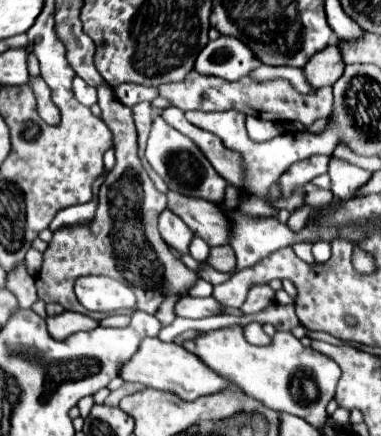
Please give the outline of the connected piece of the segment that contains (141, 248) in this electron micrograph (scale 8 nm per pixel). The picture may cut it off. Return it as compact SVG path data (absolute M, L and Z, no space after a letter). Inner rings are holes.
M97 87L97 89L99 89L101 119L105 121L105 125L113 133L113 149L115 149L117 165L109 171L105 183L101 185L99 207L97 207L95 219L89 225L65 227L65 229L59 229L59 231L53 233L53 239L49 241L49 245L47 245L47 249L43 253L43 267L35 277L35 285L37 285L39 299L43 299L45 303L59 303L67 311L85 313L91 319L101 321L99 313L87 311L77 301L77 297L73 295L73 285L75 285L77 277L81 277L81 275L107 275L107 277L121 279L123 283L133 285L133 293L137 297L135 309L145 311L145 313L155 313L157 307L161 305L163 297L167 297L167 295L185 295L189 291L189 287L197 281L197 273L187 269L179 259L173 257L173 251L165 245L165 241L161 239L161 235L157 231L157 217L167 207L167 197L155 189L153 181L149 179L149 175L141 167L141 161L139 161L139 155L137 155L137 131L135 131L135 125L133 125L131 109L123 107L121 103L117 103L113 99L113 89L111 87Z

